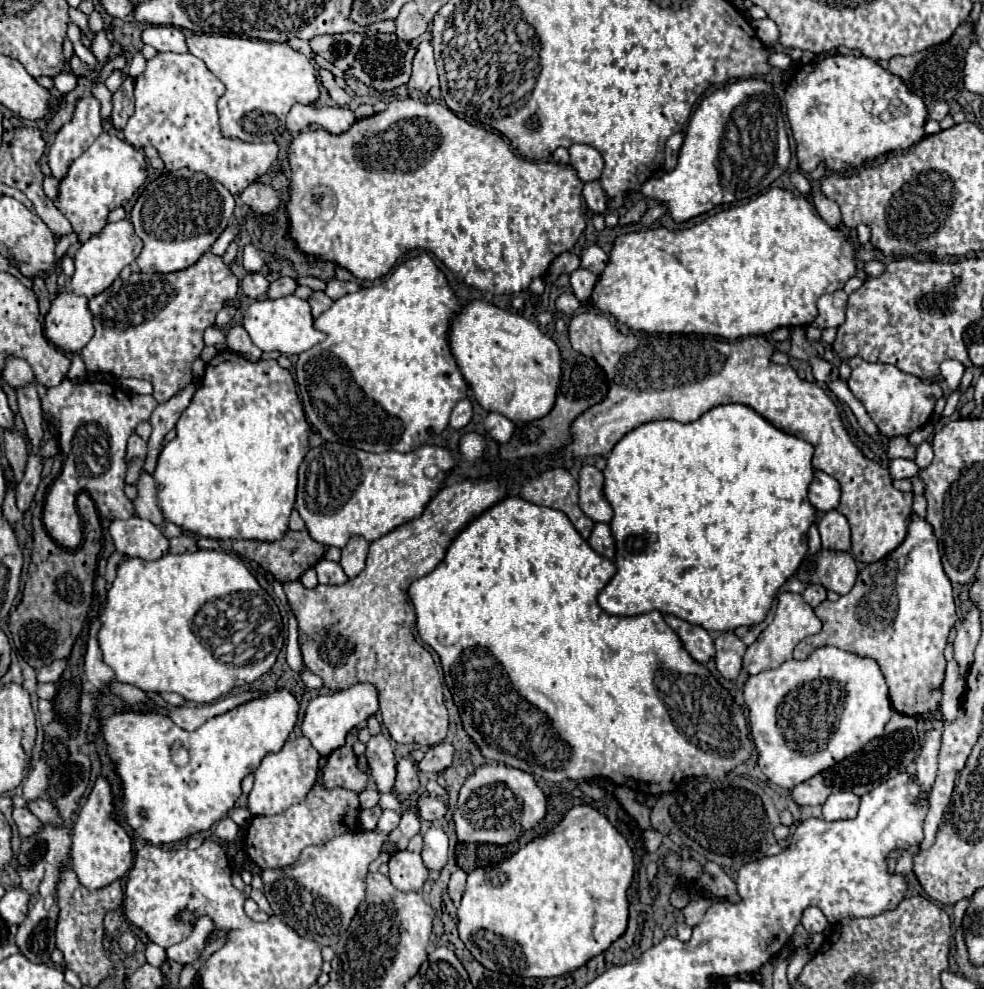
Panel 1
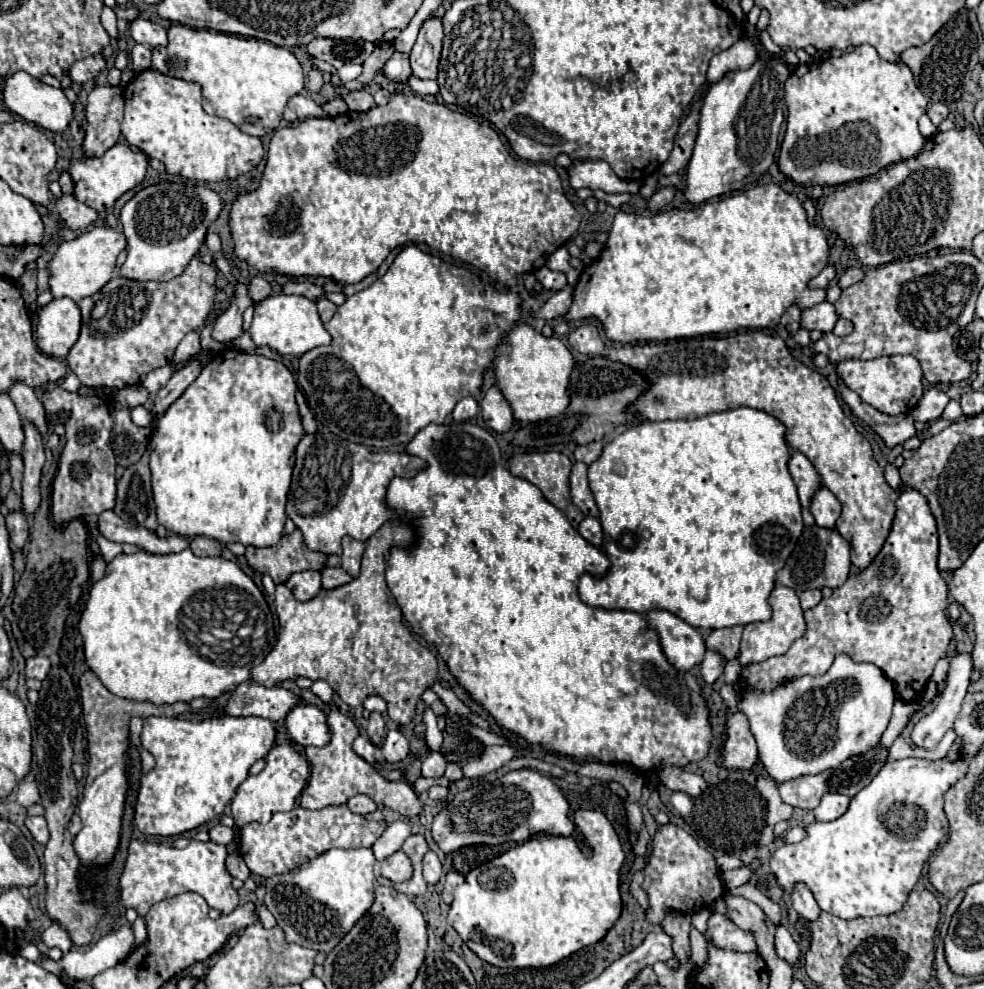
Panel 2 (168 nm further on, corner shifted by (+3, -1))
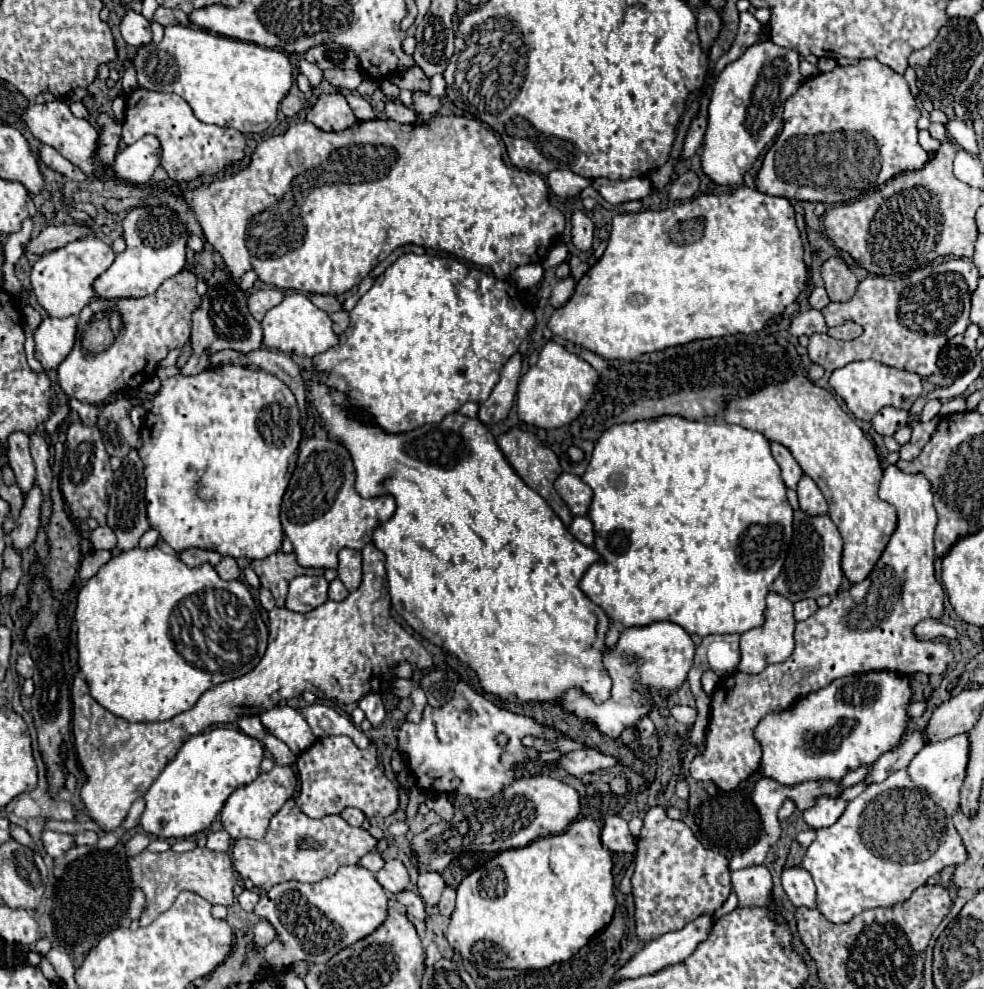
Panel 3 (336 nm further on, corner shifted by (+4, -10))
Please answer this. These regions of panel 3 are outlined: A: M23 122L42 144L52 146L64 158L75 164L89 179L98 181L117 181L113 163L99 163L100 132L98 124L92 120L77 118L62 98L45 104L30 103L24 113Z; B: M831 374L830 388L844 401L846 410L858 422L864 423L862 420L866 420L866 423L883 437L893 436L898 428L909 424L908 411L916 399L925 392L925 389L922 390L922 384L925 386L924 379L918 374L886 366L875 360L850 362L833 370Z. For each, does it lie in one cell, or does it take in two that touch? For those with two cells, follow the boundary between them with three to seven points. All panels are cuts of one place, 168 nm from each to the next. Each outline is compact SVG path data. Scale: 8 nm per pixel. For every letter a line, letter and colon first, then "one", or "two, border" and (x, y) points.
A: one
B: two, border (907, 411), (894, 405), (884, 405), (869, 422)

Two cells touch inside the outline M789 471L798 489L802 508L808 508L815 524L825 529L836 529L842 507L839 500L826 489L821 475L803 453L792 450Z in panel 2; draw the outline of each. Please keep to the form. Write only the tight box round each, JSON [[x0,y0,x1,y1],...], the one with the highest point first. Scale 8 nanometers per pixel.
[[789,450,824,508],[808,486,842,529]]

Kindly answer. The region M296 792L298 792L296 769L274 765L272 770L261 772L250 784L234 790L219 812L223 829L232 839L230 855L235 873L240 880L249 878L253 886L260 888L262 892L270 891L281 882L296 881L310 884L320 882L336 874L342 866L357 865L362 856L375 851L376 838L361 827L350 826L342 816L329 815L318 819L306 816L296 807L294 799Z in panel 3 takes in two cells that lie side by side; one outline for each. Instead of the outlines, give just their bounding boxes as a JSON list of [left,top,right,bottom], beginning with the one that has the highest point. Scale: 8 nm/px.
[[219,765,298,839],[230,798,376,892]]

